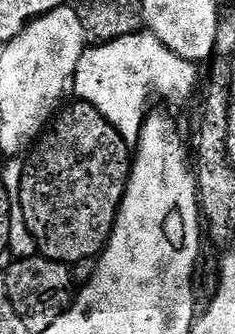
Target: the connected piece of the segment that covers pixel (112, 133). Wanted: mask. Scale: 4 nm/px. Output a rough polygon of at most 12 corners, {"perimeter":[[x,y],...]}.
{"perimeter":[[97,107],[34,142],[22,211],[41,256],[97,258],[132,153]]}

